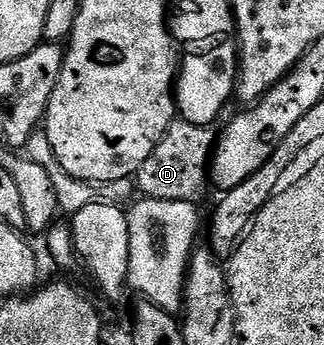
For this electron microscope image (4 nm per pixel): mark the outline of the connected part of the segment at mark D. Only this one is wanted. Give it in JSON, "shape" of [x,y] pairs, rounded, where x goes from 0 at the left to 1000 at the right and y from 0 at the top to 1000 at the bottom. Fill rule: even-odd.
{"shape":[[[546,342],[528,354],[485,429],[435,481],[417,513],[444,571],[522,580],[525,586],[593,583],[639,522],[648,455],[660,438],[670,388],[654,368],[602,362]]]}

